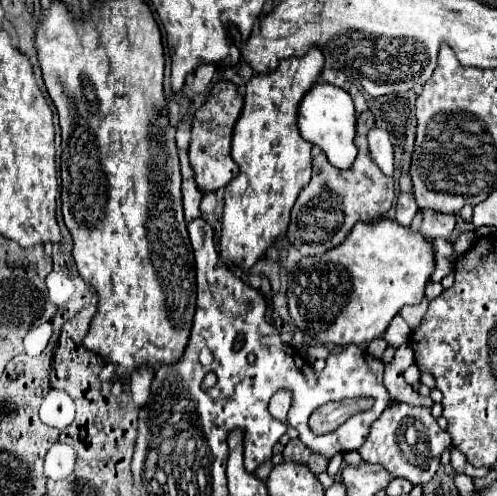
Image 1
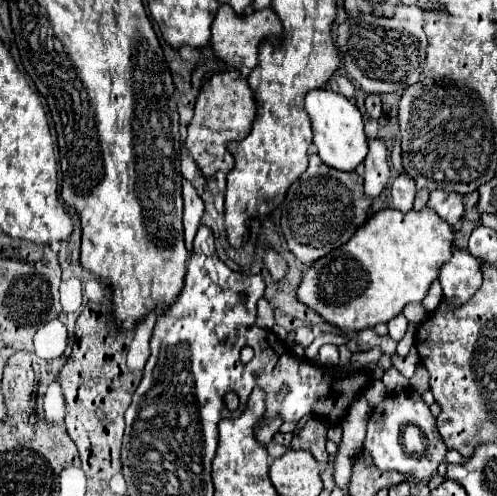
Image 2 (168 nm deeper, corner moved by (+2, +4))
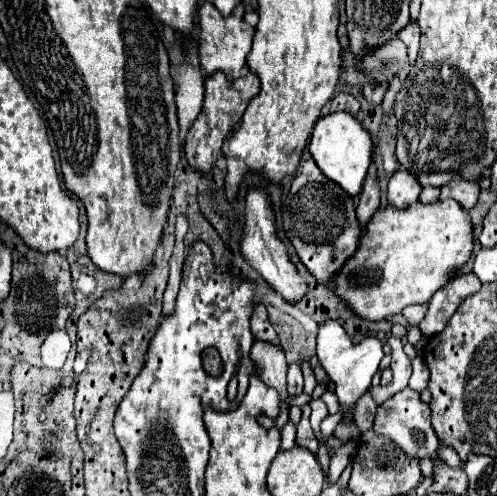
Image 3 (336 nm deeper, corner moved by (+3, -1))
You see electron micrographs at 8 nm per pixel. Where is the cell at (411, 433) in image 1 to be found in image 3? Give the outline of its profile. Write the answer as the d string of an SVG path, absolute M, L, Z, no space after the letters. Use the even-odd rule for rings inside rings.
M411 388L397 392L387 402L377 406L373 430L377 436L385 436L393 444L397 444L409 458L415 458L415 460L429 458L433 464L445 462L439 454L439 438L437 438L433 424L431 424L431 408L425 406L425 402L419 398L419 394Z

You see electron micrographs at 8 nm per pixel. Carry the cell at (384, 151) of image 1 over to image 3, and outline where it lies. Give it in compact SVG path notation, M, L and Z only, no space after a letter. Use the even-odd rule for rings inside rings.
M371 172L365 178L361 194L357 196L357 216L359 216L359 222L363 224L363 228L367 226L369 218L373 216L373 212L377 208L379 208L379 180L377 180L377 174Z

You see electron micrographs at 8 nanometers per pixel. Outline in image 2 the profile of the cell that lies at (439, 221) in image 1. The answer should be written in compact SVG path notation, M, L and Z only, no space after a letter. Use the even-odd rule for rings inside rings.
M432 191L428 207L432 207L450 225L456 225L456 221L460 221L464 213L462 195L448 193L448 191Z

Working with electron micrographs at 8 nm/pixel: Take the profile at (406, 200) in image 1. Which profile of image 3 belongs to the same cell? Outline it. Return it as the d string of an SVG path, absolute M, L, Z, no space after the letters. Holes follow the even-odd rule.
M397 170L389 180L387 200L395 208L407 208L407 206L417 202L419 192L421 192L421 186L415 180L415 176L411 176L405 170Z

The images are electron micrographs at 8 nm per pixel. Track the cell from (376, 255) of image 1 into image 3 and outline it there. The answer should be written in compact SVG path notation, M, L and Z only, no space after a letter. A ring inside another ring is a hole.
M455 200L433 202L433 204L419 204L419 202L417 202L415 206L405 208L405 210L397 210L397 208L393 208L393 206L387 206L385 210L377 210L377 212L373 214L373 218L369 220L369 224L367 224L367 228L365 228L365 234L363 234L361 240L359 240L357 252L355 252L355 254L343 264L343 268L331 278L329 288L331 288L331 292L333 292L345 306L349 306L359 318L371 320L371 322L385 320L385 318L389 318L389 316L393 316L393 314L399 314L399 312L401 312L405 306L409 306L409 304L427 304L427 302L431 300L431 296L433 296L439 288L443 288L443 284L469 260L471 252L473 252L473 228L471 228L471 220L469 220L469 214L463 212L463 208L459 208L459 204L455 204Z

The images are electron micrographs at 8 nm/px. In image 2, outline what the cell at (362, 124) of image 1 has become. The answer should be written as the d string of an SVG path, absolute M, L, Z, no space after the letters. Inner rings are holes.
M368 95L366 97L366 113L370 119L378 119L382 115L380 111L380 97L378 95Z

